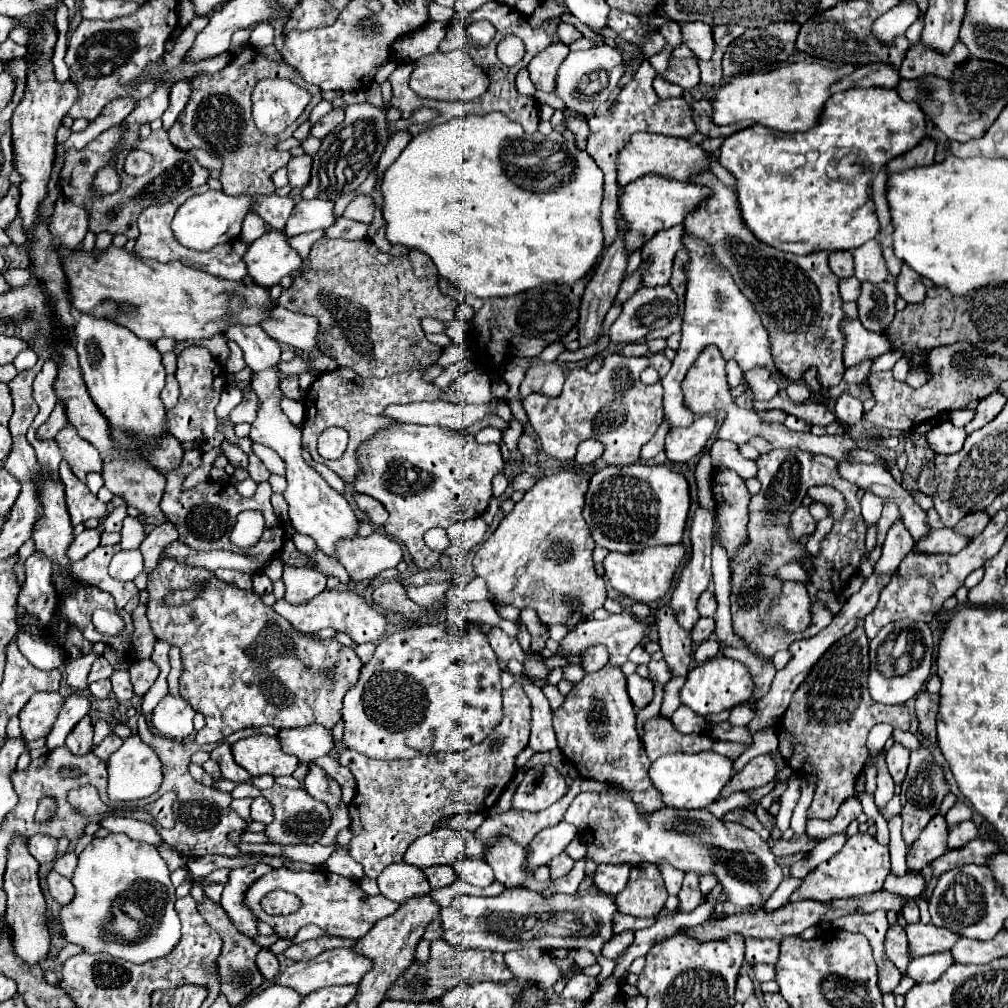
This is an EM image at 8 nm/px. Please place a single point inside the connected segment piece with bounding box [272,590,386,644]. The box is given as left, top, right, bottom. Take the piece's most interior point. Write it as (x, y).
(344, 610)

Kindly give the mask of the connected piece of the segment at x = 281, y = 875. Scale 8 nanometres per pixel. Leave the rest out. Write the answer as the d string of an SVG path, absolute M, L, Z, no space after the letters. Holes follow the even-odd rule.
M290 868L272 870L264 874L264 878L258 878L254 884L250 884L248 890L244 892L244 904L248 906L248 910L256 920L270 924L280 938L294 938L302 926L316 924L328 936L340 936L340 938L352 938L352 940L364 938L368 930L376 924L376 920L394 914L400 906L396 902L388 902L388 898L380 894L378 896L364 894L356 880L344 878L340 874L332 874L328 870L306 872L306 870L290 870ZM272 890L286 890L296 894L302 900L302 908L290 916L268 916L260 908L260 898Z

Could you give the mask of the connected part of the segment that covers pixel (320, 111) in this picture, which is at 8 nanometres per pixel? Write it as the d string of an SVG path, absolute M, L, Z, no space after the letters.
M322 99L322 101L317 104L317 106L310 112L310 122L314 124L316 120L319 120L323 116L325 116L330 110L332 110L333 106L330 102L326 101L325 99Z

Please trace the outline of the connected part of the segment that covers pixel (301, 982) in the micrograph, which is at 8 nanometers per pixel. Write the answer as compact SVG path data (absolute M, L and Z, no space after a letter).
M334 948L334 950L326 950L324 954L318 954L316 958L310 960L300 960L300 962L292 962L290 966L286 966L276 978L274 982L280 986L288 986L292 990L296 990L298 994L306 996L314 990L326 988L326 986L336 986L336 984L358 984L360 978L372 968L372 962L368 962L368 958L360 958L360 954L352 954L350 948Z

